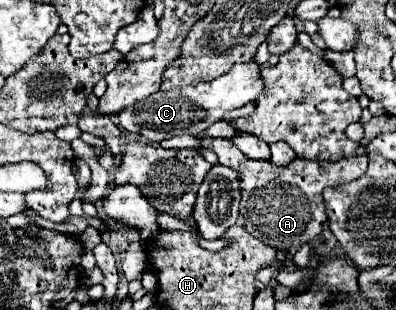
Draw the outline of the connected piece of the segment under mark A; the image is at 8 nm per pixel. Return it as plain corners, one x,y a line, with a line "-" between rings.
200,137
200,147
218,155
222,165
236,169
242,177
242,209
244,229
274,249
298,249
302,243
312,241
328,221
326,205
322,199
324,187
338,187
356,181
366,173
368,157
352,155
338,161
318,161
296,157
286,167
278,167
268,161
246,157
228,137

